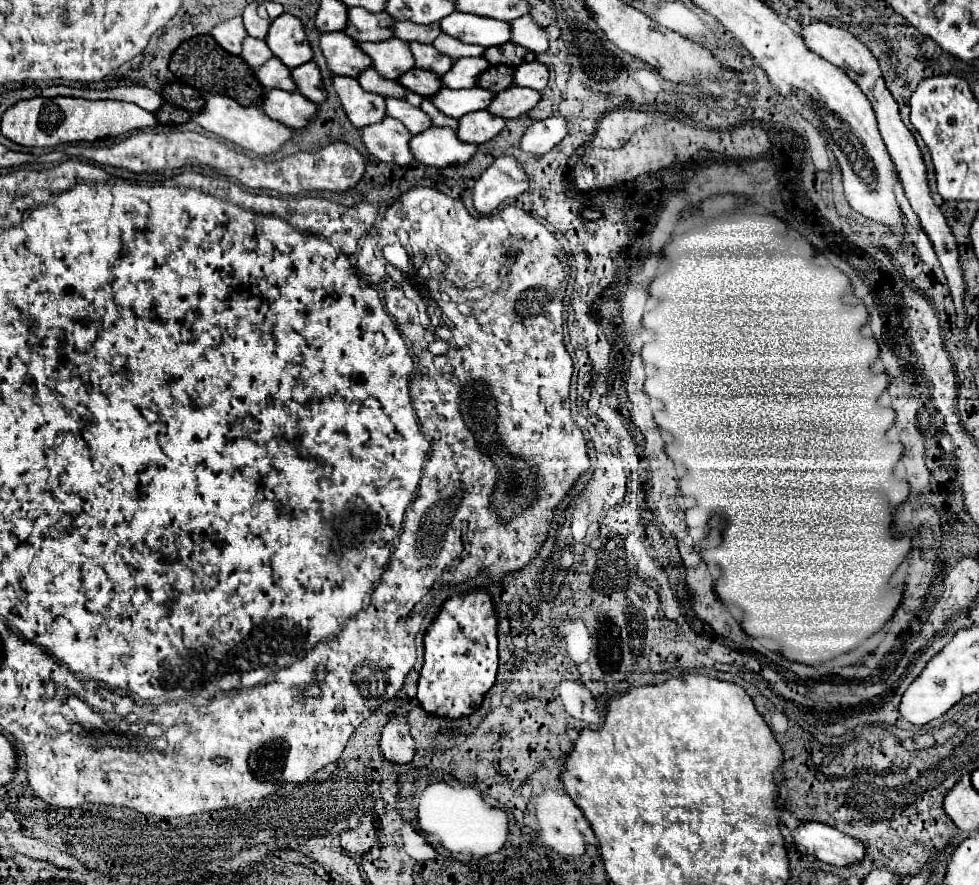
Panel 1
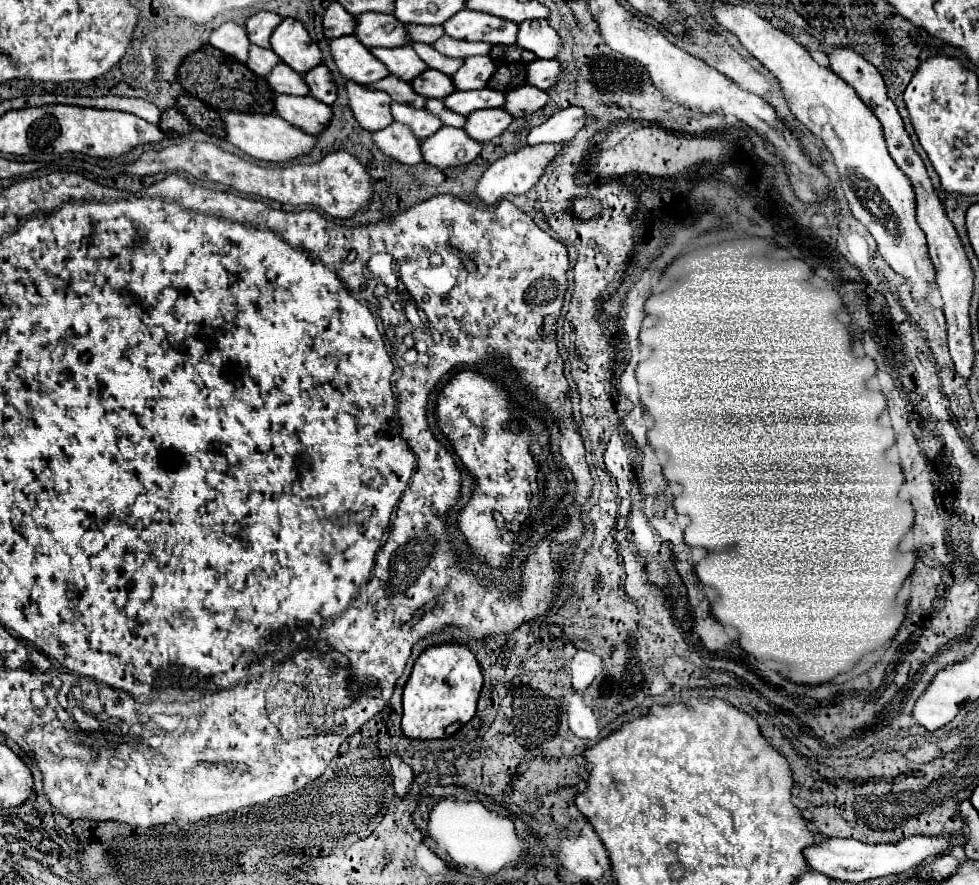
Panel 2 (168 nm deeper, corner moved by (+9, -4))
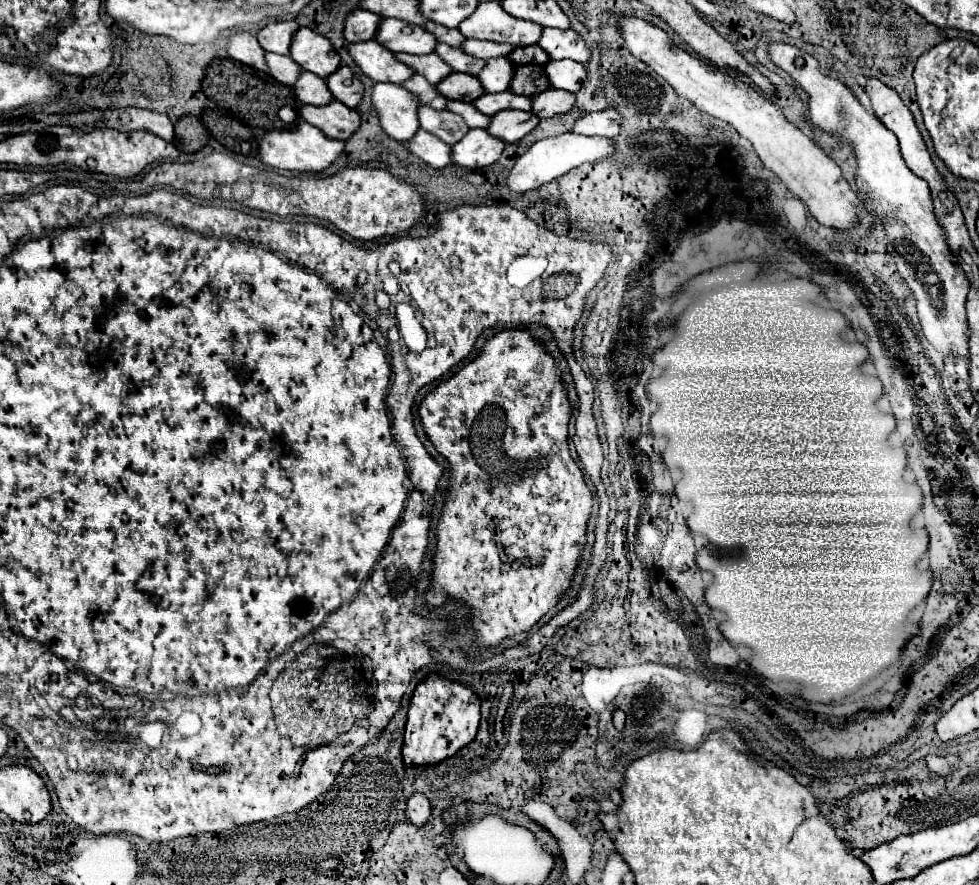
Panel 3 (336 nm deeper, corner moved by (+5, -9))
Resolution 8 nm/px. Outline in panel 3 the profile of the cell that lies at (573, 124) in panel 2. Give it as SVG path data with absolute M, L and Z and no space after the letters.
M615 109L587 113L585 117L579 119L579 123L575 123L573 131L579 135L599 135L615 139L621 133L621 119L623 115Z

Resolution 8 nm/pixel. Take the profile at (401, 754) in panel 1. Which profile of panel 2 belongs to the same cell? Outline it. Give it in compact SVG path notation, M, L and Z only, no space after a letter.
M389 754L389 764L391 764L391 776L393 776L395 792L399 796L405 796L407 790L409 790L411 780L413 780L413 770L397 754Z

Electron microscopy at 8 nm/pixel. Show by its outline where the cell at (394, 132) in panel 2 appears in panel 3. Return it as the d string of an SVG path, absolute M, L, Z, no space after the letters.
M419 129L419 133L407 145L413 155L417 155L421 161L429 163L435 169L441 169L441 167L447 167L453 163L451 161L451 145L443 143L439 137L431 135L423 129Z

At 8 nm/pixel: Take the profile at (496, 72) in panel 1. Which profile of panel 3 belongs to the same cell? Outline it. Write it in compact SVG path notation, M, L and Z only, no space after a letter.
M519 65L511 83L511 91L517 95L537 95L541 93L541 89L537 87L535 79L531 77L533 71L537 71L535 65Z

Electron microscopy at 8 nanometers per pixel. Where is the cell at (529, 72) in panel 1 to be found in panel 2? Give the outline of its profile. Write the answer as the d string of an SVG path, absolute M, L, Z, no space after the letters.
M555 58L551 60L535 60L531 64L527 64L527 84L547 90L557 82L557 74L559 74L559 62Z

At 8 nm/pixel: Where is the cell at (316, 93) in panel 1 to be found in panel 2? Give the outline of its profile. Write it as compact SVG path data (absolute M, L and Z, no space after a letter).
M319 64L319 66L315 66L313 70L305 72L303 78L307 80L309 96L313 96L315 100L321 100L323 104L335 102L337 90L335 90L335 84L333 84L333 80L331 80L329 70L327 70L323 64Z

